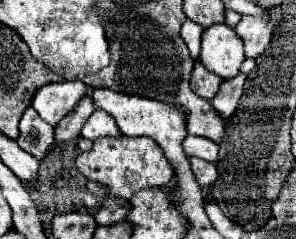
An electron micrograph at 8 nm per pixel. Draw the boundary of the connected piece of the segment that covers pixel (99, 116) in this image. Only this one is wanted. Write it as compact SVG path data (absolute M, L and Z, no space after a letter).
M95 109L93 115L87 119L87 123L83 125L81 137L85 139L99 139L99 137L109 137L109 135L121 135L117 123L113 121L113 117L109 113L105 113L103 109Z

